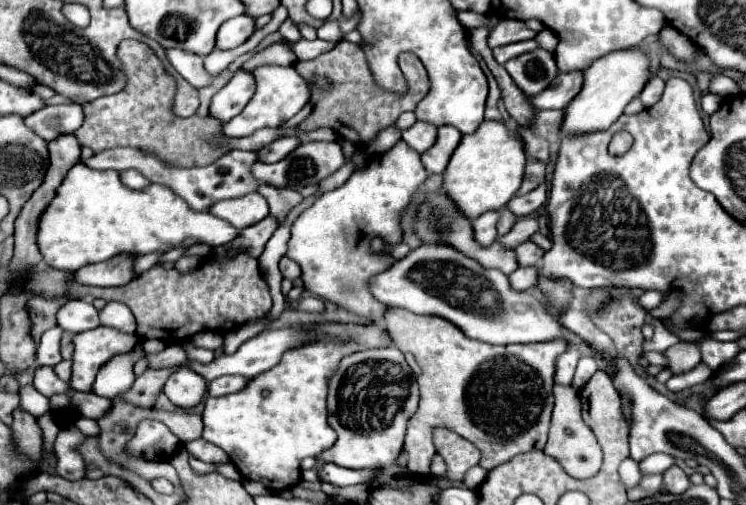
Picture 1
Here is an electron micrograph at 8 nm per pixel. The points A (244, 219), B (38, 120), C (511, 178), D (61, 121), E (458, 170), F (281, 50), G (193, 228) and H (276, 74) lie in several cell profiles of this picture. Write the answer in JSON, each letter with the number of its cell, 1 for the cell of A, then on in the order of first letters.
{"A":1,"B":2,"C":3,"D":2,"E":3,"F":4,"G":5,"H":6}

